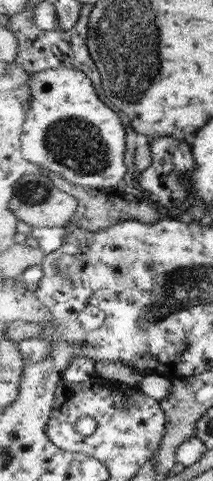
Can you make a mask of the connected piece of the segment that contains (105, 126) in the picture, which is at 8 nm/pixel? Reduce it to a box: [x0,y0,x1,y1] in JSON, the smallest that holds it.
[22,66,130,188]

